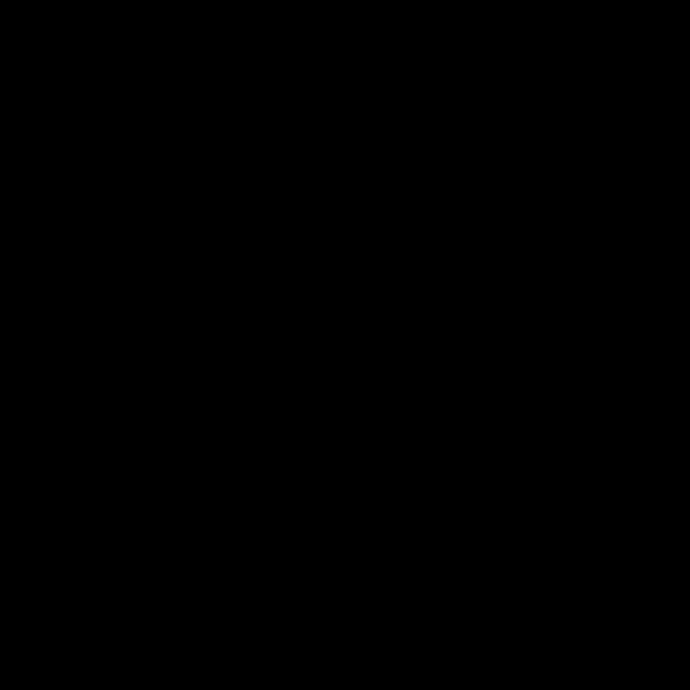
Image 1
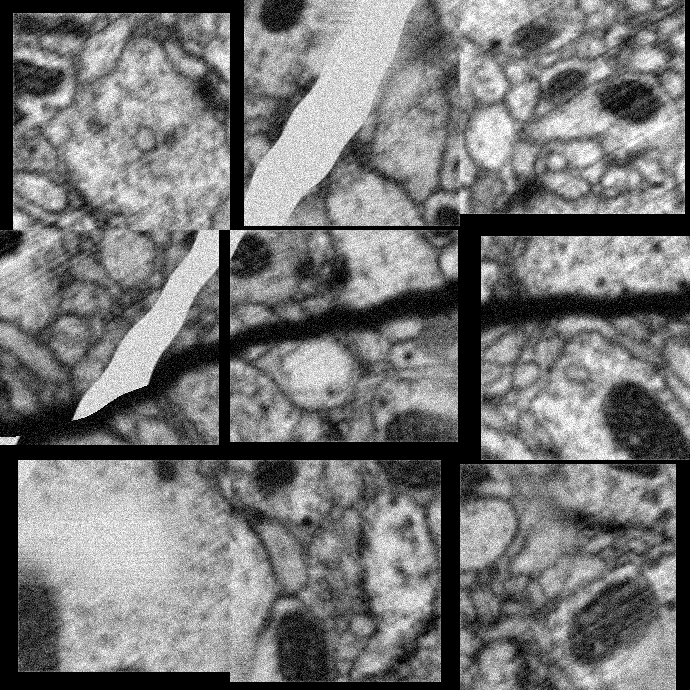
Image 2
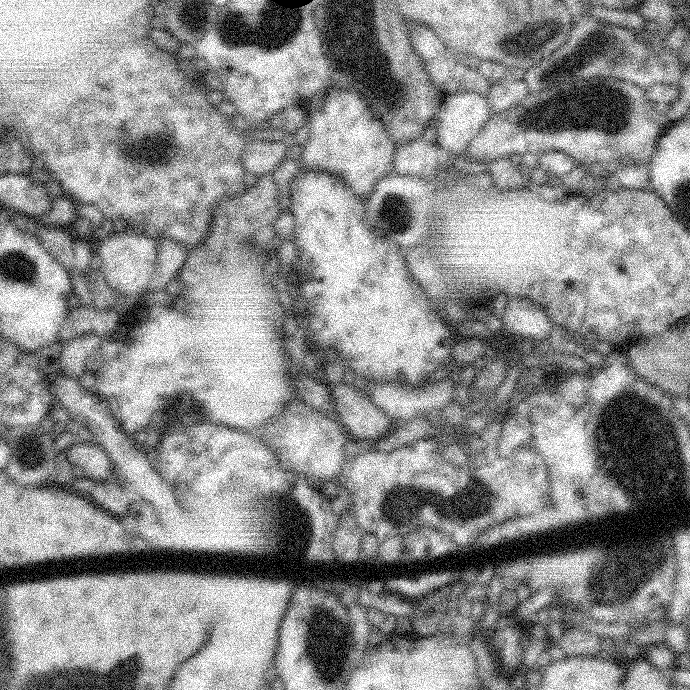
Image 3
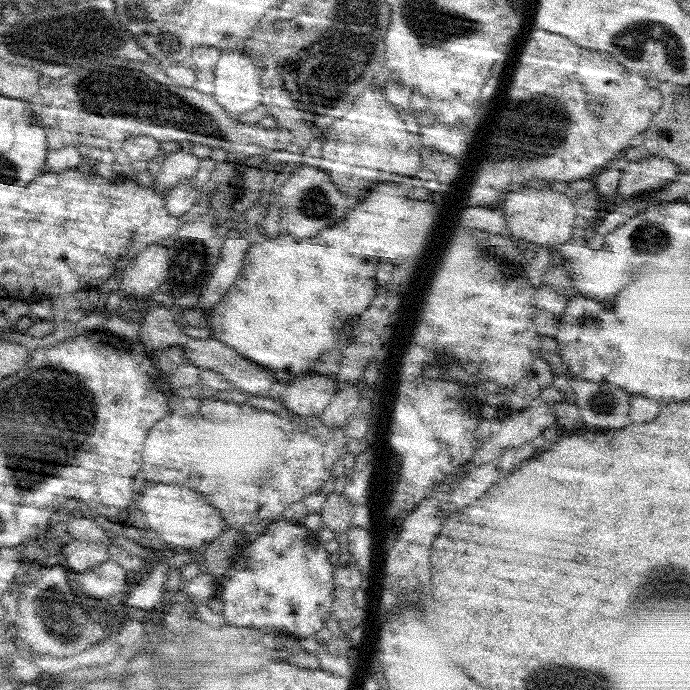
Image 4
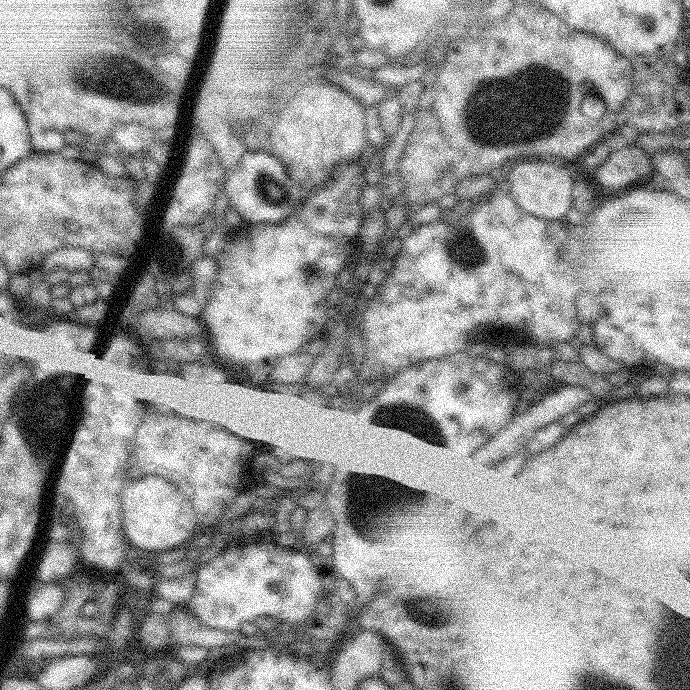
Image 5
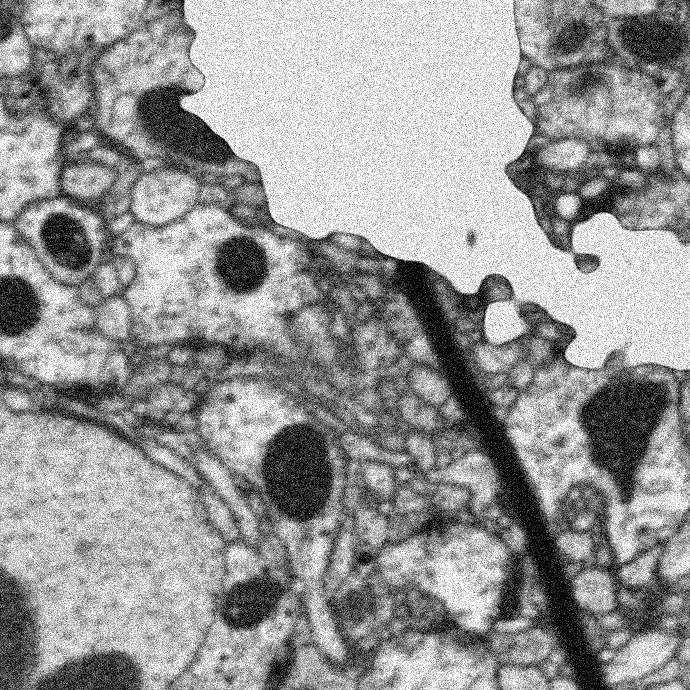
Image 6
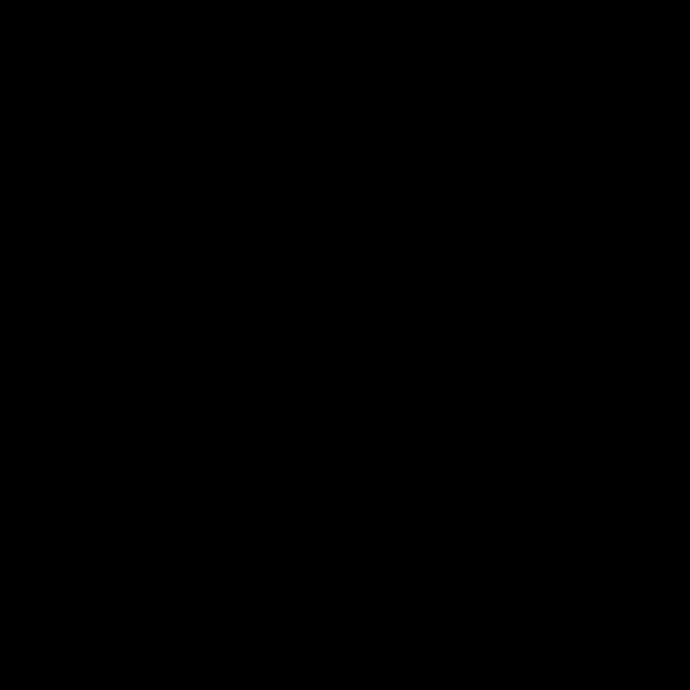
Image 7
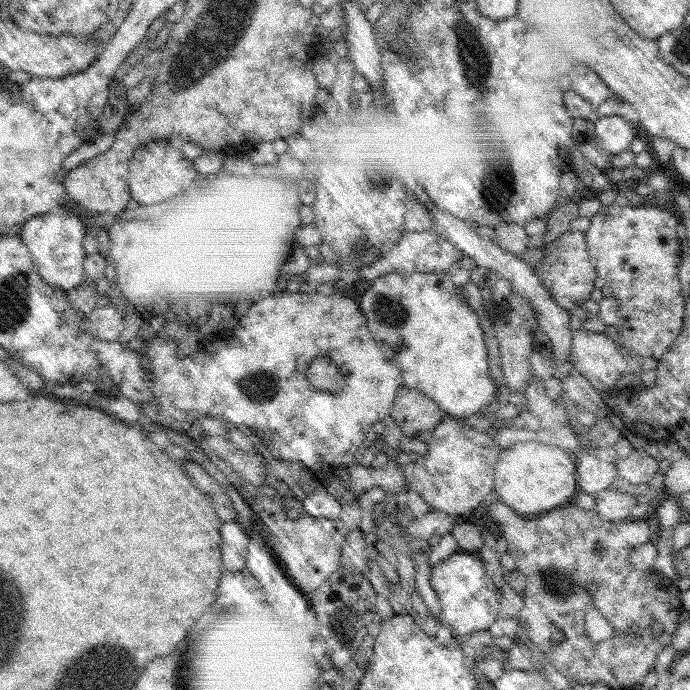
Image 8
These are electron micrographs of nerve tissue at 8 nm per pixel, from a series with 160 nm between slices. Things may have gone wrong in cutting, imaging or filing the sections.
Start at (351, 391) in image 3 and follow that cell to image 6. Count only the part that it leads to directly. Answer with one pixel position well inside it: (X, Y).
(429, 385)

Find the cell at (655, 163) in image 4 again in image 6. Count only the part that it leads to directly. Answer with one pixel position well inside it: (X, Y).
(79, 180)

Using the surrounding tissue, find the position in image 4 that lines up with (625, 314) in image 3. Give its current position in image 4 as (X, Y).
(37, 283)

